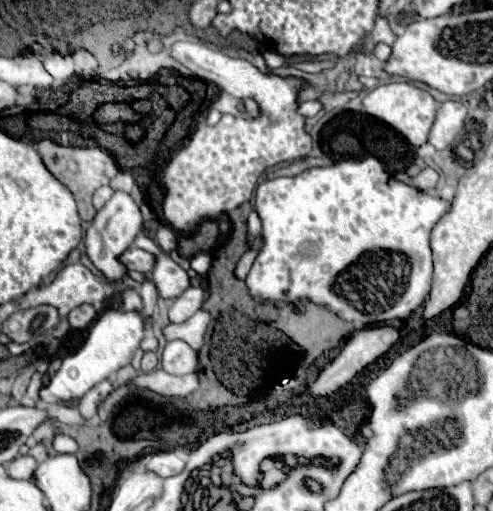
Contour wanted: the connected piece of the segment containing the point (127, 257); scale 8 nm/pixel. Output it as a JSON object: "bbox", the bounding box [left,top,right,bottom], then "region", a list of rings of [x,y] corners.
{"bbox":[120,245,154,273],"region":[[[134,245],[120,259],[128,269],[136,269],[142,273],[150,273],[150,269],[154,269],[154,255],[144,249],[138,249]]]}

